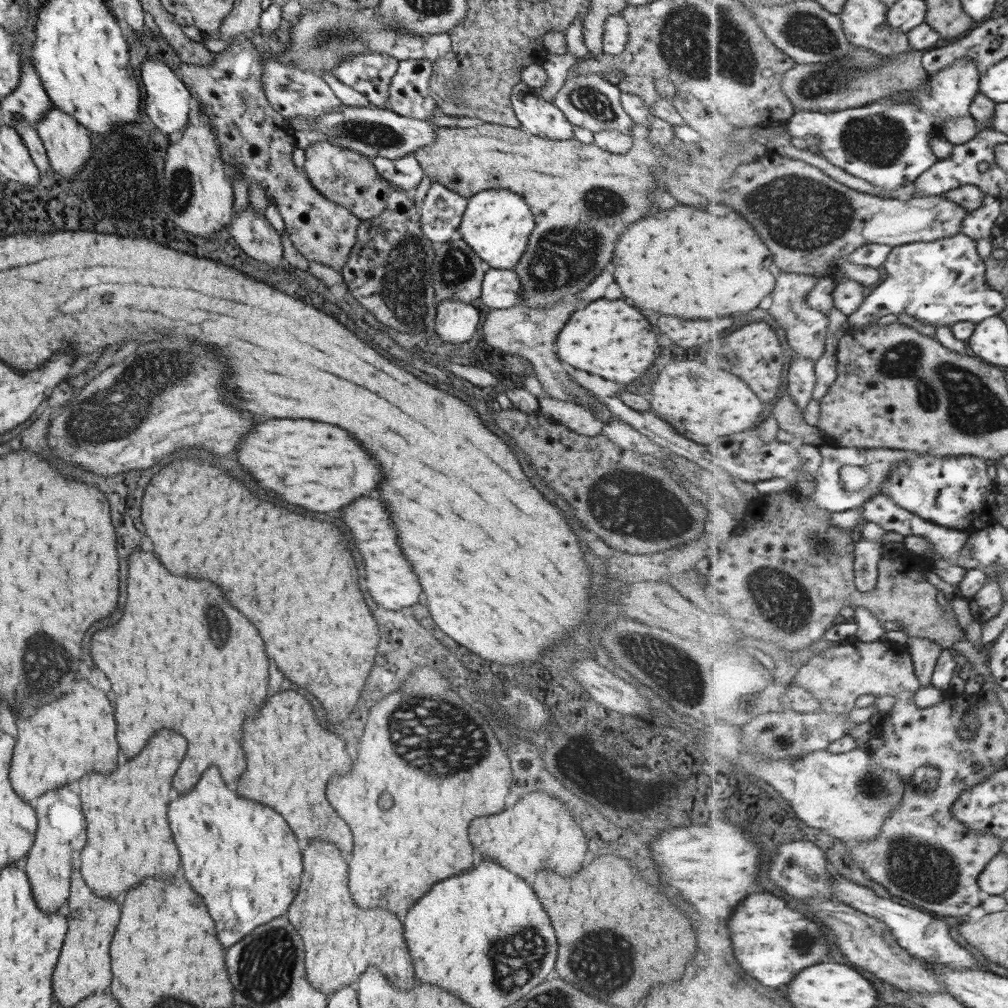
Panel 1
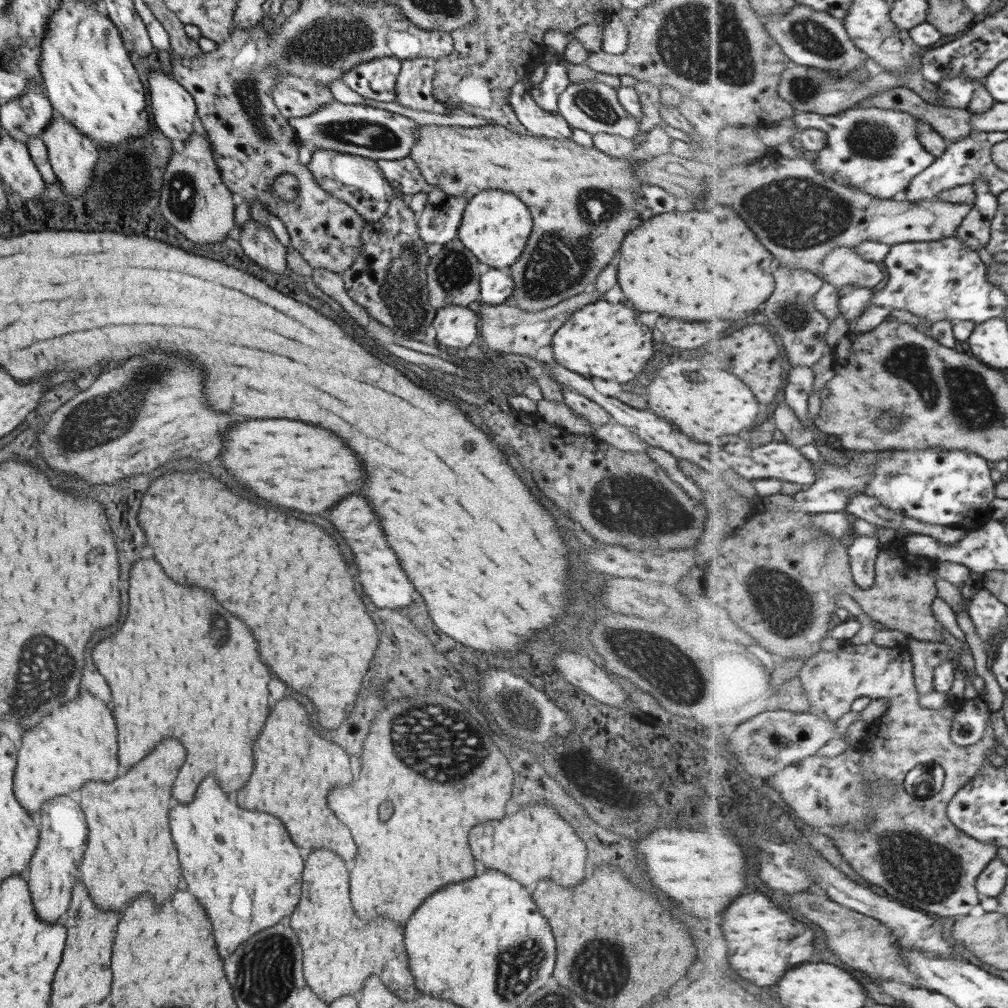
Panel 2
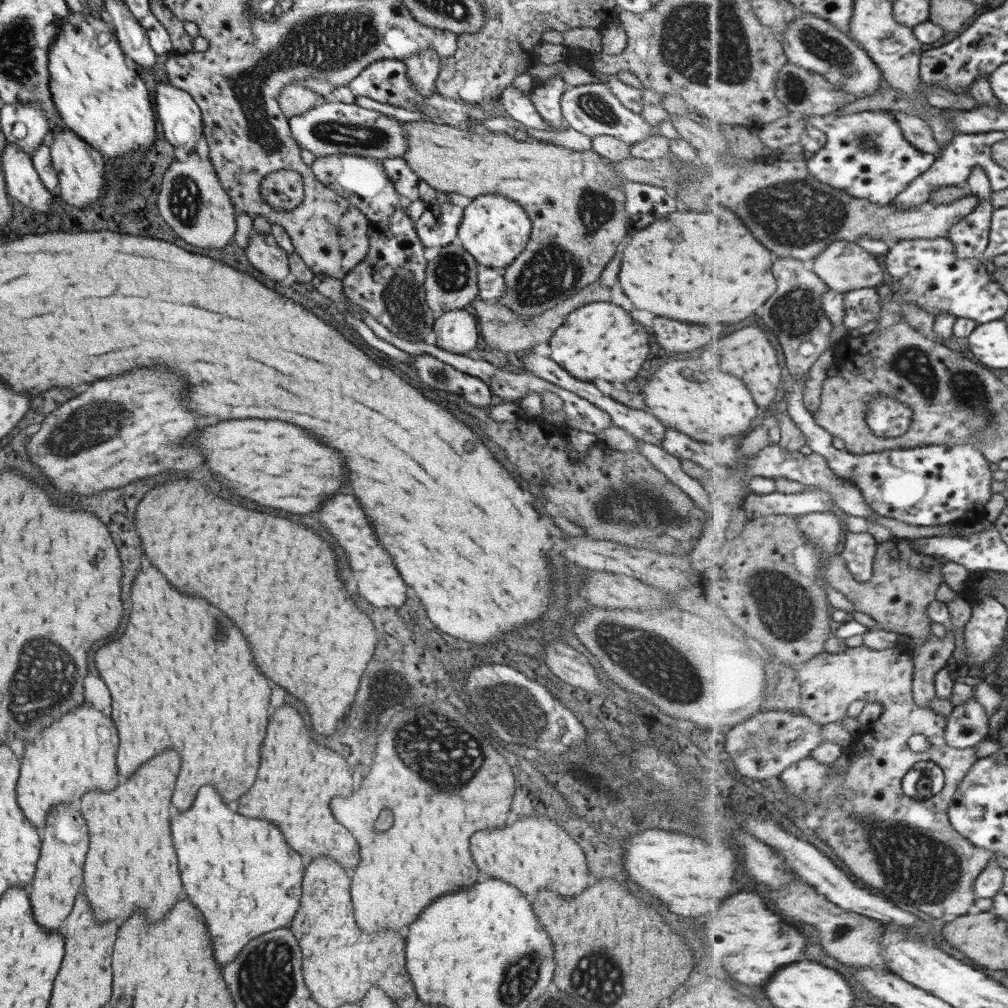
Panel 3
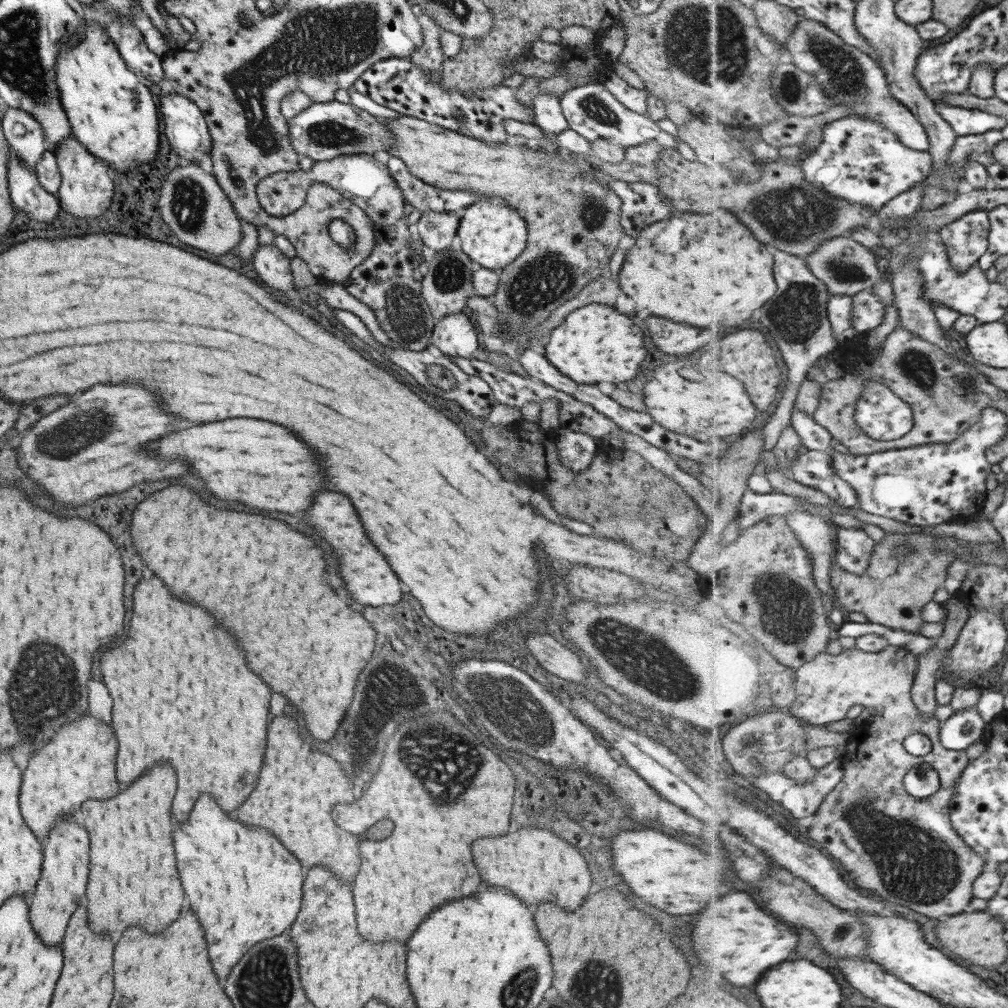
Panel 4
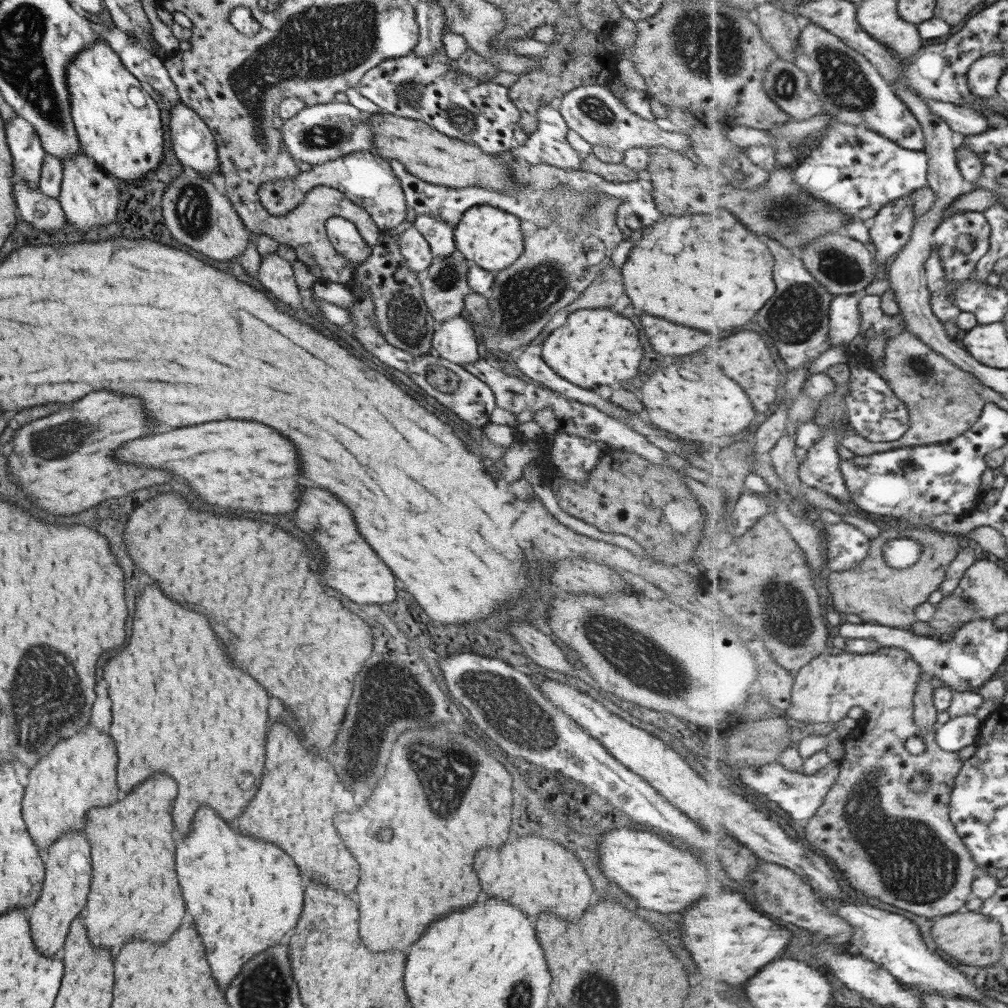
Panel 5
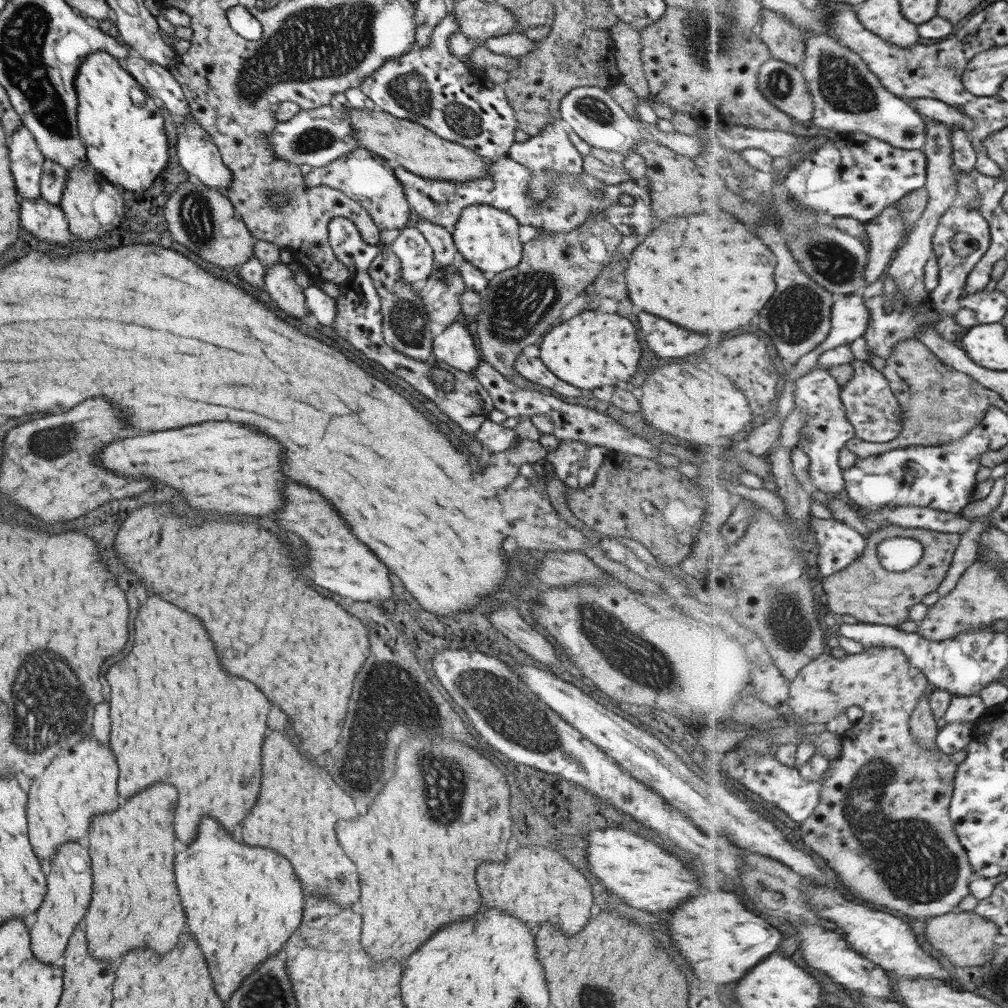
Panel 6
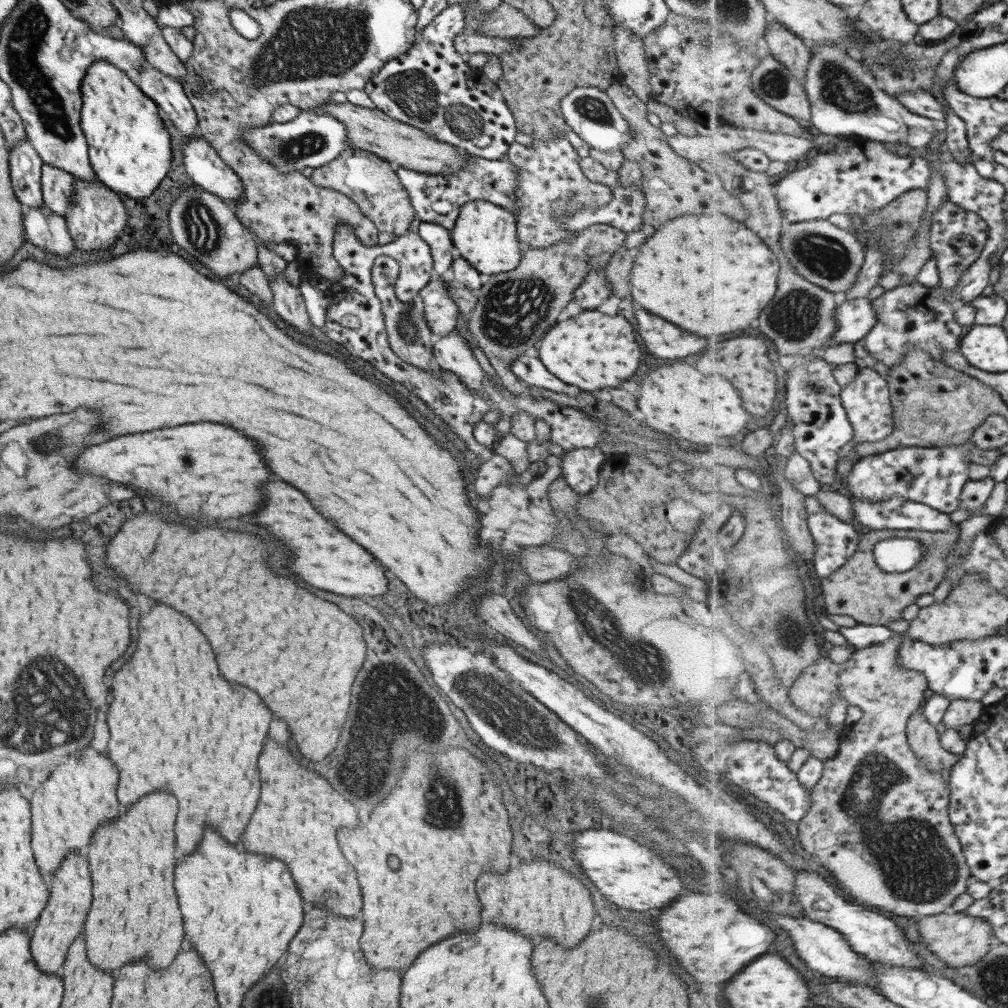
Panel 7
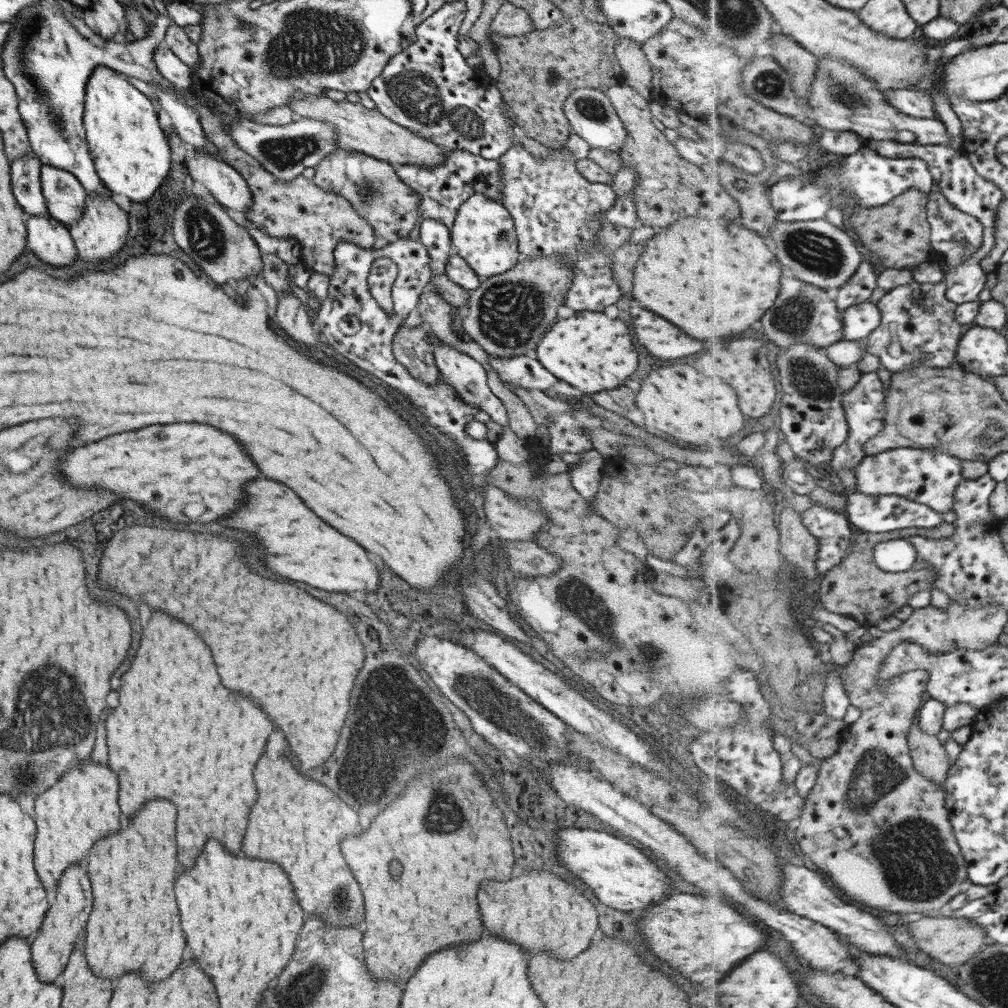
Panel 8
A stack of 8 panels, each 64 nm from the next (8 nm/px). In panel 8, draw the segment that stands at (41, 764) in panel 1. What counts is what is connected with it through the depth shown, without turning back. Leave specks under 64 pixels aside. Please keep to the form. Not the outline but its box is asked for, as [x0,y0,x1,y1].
[34,758,120,890]

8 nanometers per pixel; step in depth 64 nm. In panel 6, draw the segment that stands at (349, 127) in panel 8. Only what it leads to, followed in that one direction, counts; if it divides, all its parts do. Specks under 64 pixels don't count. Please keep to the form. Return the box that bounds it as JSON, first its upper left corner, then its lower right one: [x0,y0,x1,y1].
[346,105,489,183]

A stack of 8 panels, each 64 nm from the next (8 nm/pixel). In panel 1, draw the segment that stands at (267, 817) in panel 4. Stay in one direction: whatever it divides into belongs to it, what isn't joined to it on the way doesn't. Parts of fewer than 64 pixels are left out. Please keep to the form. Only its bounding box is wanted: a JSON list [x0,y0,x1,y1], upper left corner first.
[238,690,352,850]

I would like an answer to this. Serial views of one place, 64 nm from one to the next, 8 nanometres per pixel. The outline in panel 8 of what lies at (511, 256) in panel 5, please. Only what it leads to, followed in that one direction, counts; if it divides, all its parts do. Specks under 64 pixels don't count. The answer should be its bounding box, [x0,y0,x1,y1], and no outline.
[449,194,522,278]

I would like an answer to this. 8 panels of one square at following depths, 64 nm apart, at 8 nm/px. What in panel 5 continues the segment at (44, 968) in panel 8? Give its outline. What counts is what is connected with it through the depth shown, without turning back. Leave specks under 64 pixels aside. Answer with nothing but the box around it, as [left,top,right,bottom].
[30,830,90,954]

